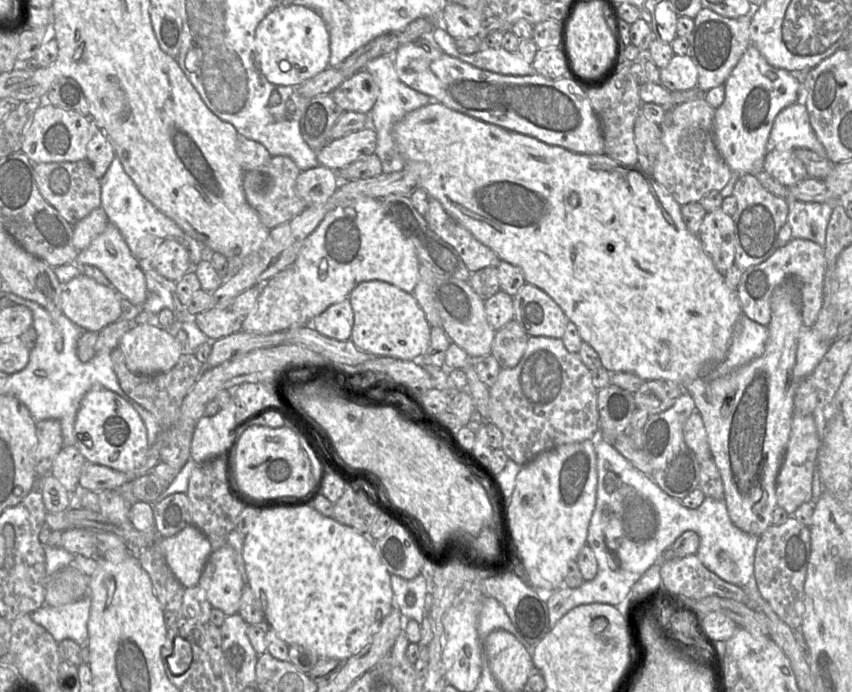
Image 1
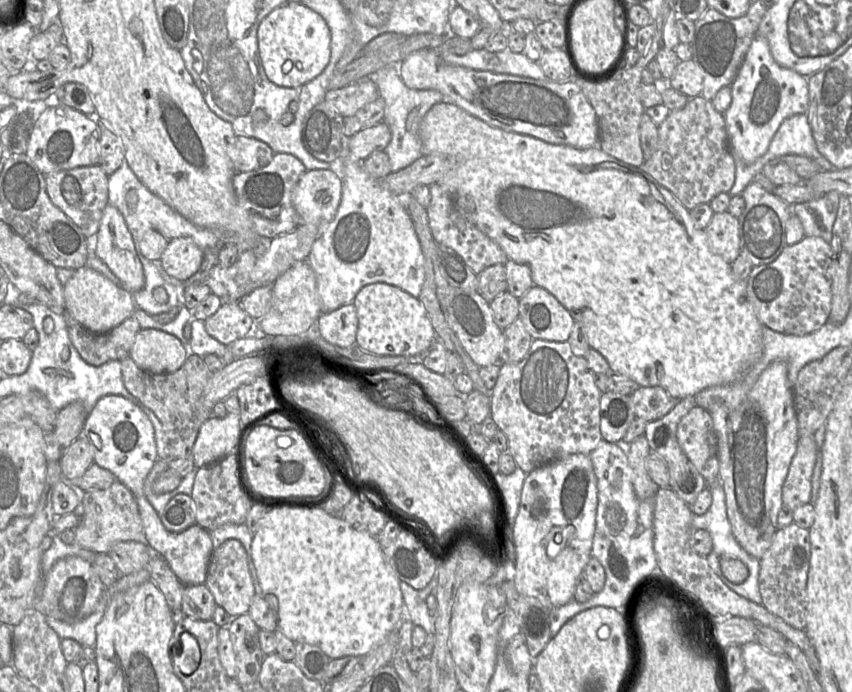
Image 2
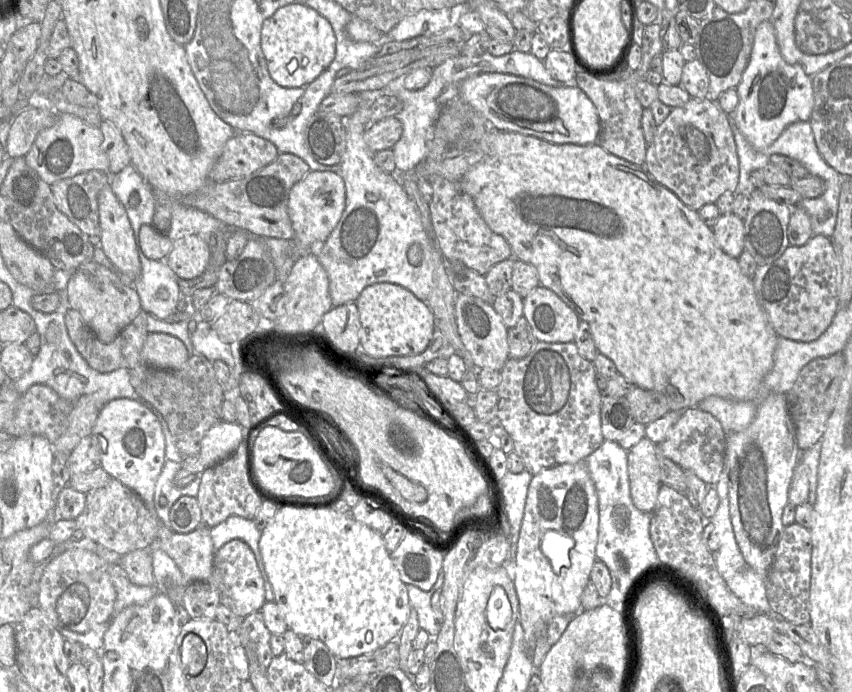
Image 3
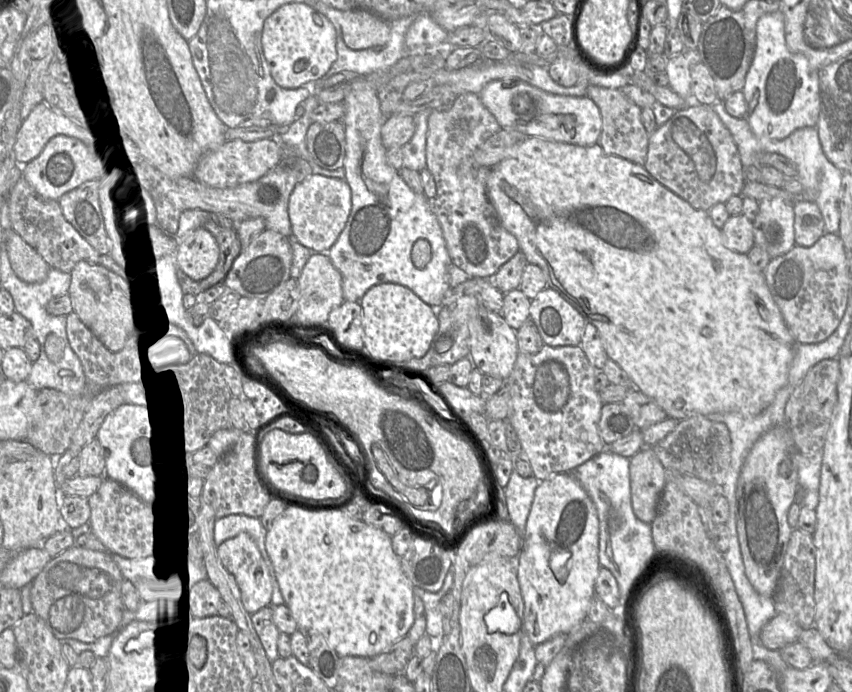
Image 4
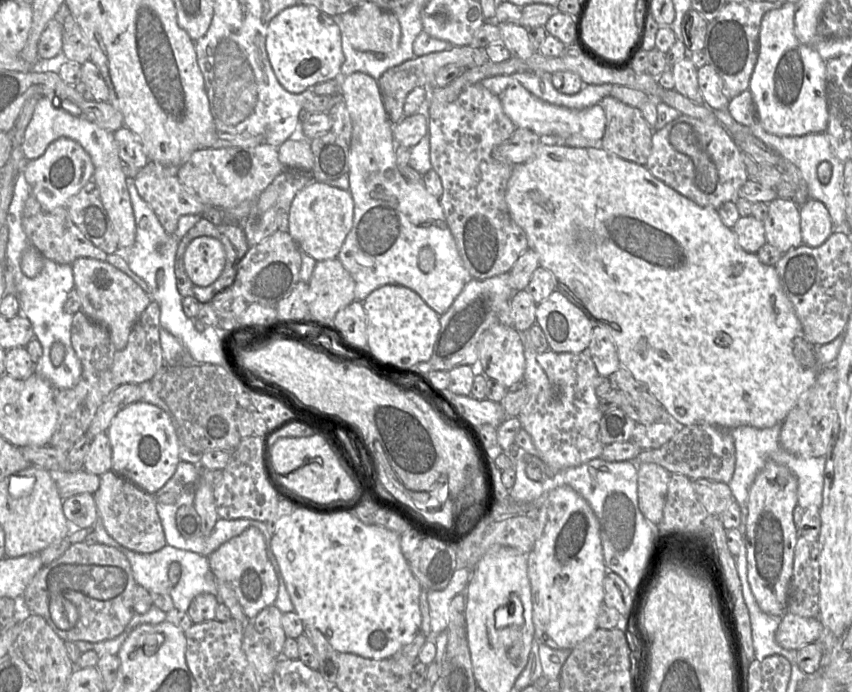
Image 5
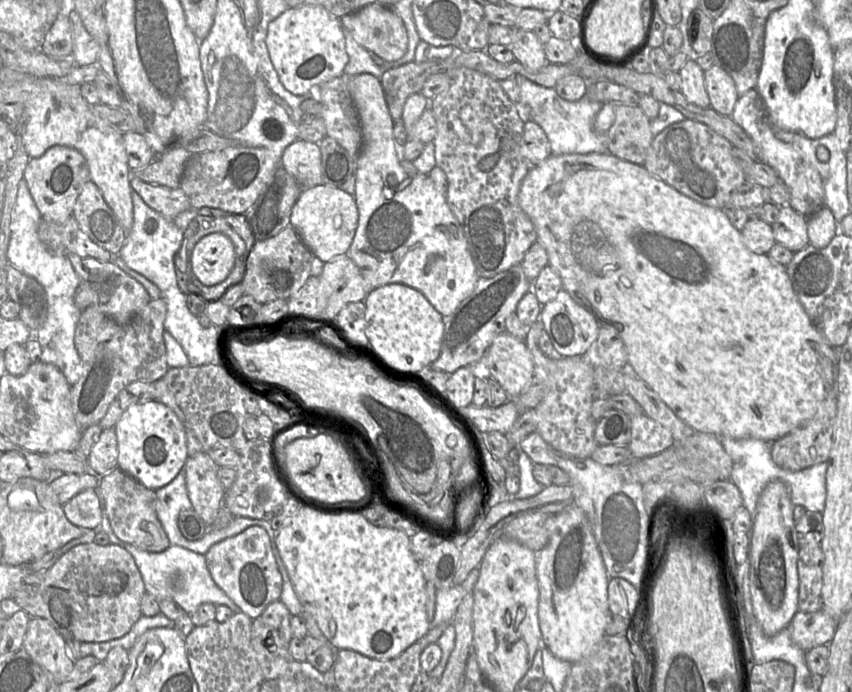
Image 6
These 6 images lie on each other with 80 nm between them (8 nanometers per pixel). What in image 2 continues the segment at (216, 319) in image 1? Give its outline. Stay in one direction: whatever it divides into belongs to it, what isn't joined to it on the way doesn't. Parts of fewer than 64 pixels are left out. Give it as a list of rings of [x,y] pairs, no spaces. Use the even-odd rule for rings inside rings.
[[[223,303],[204,321],[207,333],[224,345],[250,335],[256,320],[245,312],[238,303]]]

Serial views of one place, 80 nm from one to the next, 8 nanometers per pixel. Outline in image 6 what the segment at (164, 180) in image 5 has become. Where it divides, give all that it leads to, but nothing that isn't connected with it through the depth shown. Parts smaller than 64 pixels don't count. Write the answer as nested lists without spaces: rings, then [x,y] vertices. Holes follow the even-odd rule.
[[[131,176],[130,186],[153,210],[173,220],[179,213],[191,208],[188,197],[180,187],[169,188],[148,183]]]

